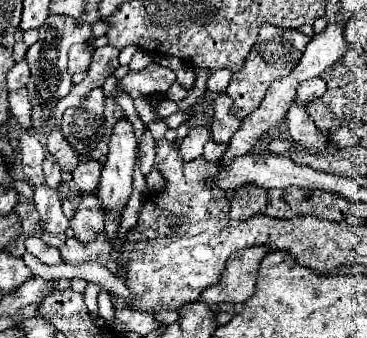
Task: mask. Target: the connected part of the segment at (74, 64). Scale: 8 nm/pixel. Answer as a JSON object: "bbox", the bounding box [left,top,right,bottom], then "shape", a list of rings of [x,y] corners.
{"bbox":[68,45,92,73],"shape":[[[74,45],[70,49],[70,67],[68,67],[68,73],[78,73],[78,71],[86,71],[88,69],[88,63],[92,59],[92,53],[88,51],[88,47],[84,45]]]}

